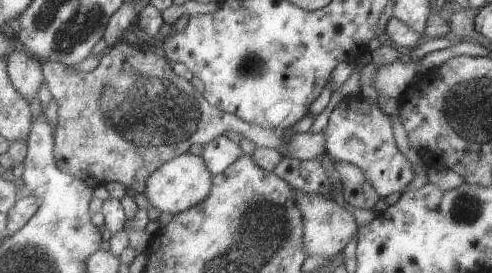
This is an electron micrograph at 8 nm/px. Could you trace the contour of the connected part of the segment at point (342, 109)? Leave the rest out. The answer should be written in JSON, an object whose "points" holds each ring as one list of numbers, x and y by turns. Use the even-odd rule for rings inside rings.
{"points":[[361,96,344,99,332,111,325,132,327,154,360,166,382,198,404,192,411,184,414,178,412,163,399,150,393,120,378,102]]}

